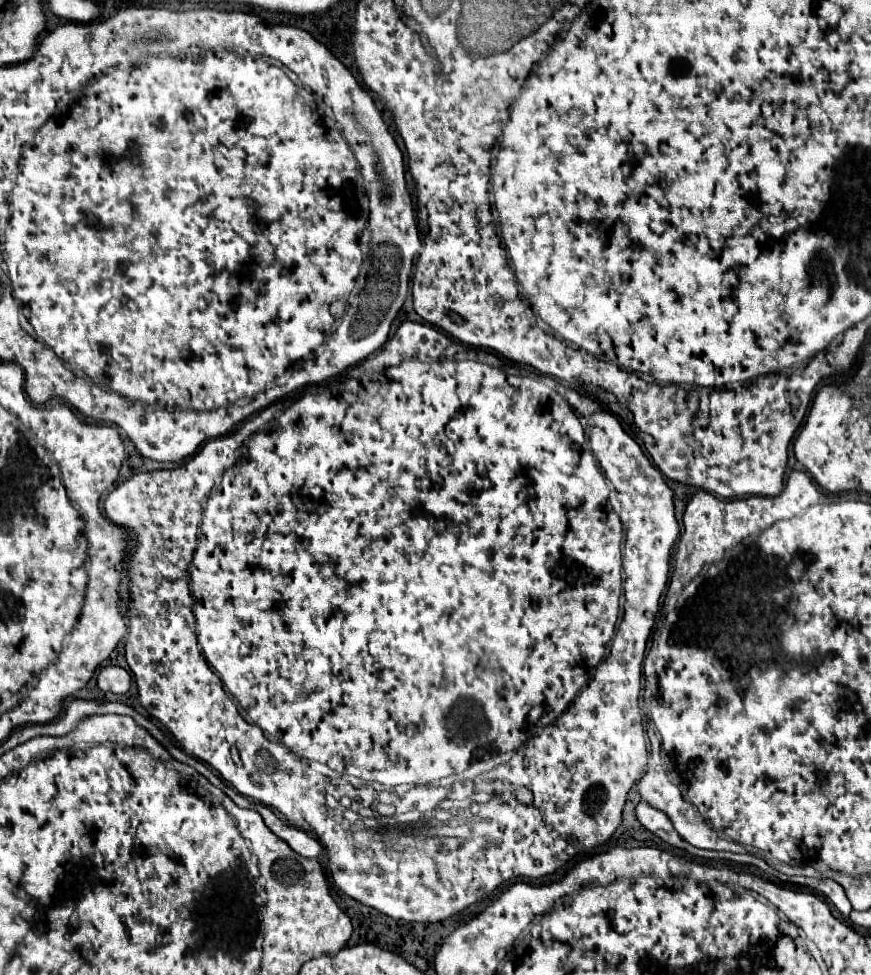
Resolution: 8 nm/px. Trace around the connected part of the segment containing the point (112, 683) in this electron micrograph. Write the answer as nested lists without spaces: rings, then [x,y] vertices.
[[[106,665],[106,667],[102,667],[96,679],[98,679],[98,687],[102,691],[112,691],[116,695],[128,693],[130,683],[132,683],[128,671],[122,669],[122,667],[118,667],[118,665]]]

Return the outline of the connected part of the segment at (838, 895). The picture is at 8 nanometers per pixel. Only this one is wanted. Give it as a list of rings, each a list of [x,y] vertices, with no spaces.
[[[798,877],[796,883],[806,885],[806,887],[814,889],[814,891],[826,895],[826,897],[834,903],[834,907],[836,907],[844,917],[850,915],[850,911],[852,911],[850,901],[848,901],[844,889],[842,889],[836,881],[832,881],[832,879],[810,879],[810,877]]]

